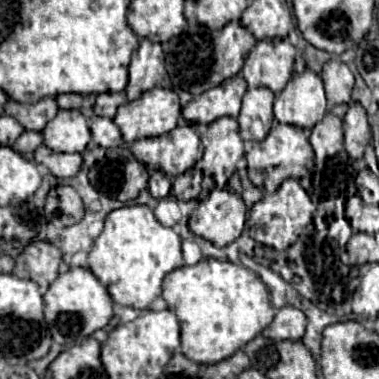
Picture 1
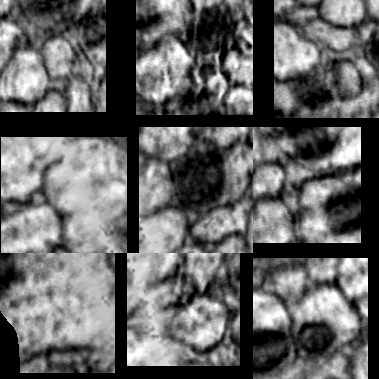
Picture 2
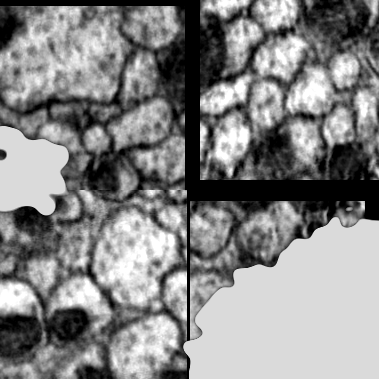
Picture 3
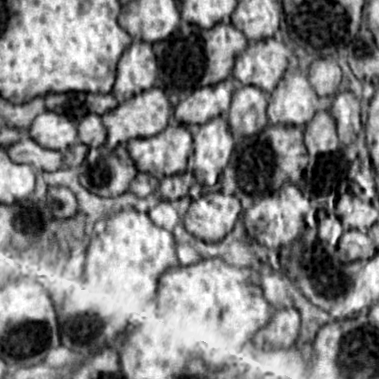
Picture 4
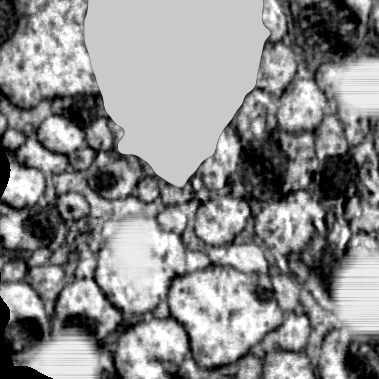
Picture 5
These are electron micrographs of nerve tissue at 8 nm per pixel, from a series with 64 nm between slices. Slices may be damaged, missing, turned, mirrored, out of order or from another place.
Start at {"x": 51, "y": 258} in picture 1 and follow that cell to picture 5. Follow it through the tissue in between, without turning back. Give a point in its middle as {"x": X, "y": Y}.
{"x": 48, "y": 282}

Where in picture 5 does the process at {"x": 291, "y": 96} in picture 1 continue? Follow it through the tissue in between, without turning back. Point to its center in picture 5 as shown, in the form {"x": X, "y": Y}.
{"x": 302, "y": 107}

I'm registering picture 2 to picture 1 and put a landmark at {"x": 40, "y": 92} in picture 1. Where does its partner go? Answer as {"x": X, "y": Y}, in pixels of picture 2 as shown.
{"x": 33, "y": 347}

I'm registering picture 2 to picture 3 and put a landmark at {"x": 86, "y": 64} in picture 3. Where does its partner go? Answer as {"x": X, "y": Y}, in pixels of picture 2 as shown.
{"x": 86, "y": 312}

